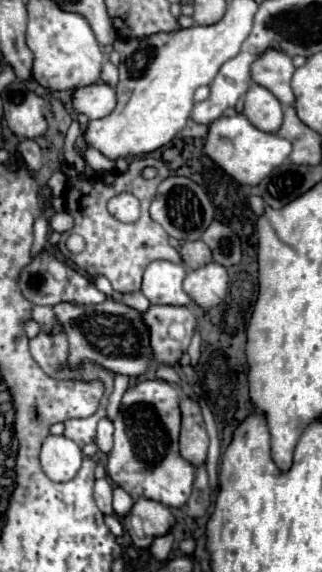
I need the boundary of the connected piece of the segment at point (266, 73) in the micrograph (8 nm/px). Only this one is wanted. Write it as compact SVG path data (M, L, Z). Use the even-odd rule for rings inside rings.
M265 51L263 59L257 59L251 71L255 75L255 83L267 87L283 105L295 103L291 87L295 65L289 55L283 55L283 51Z

